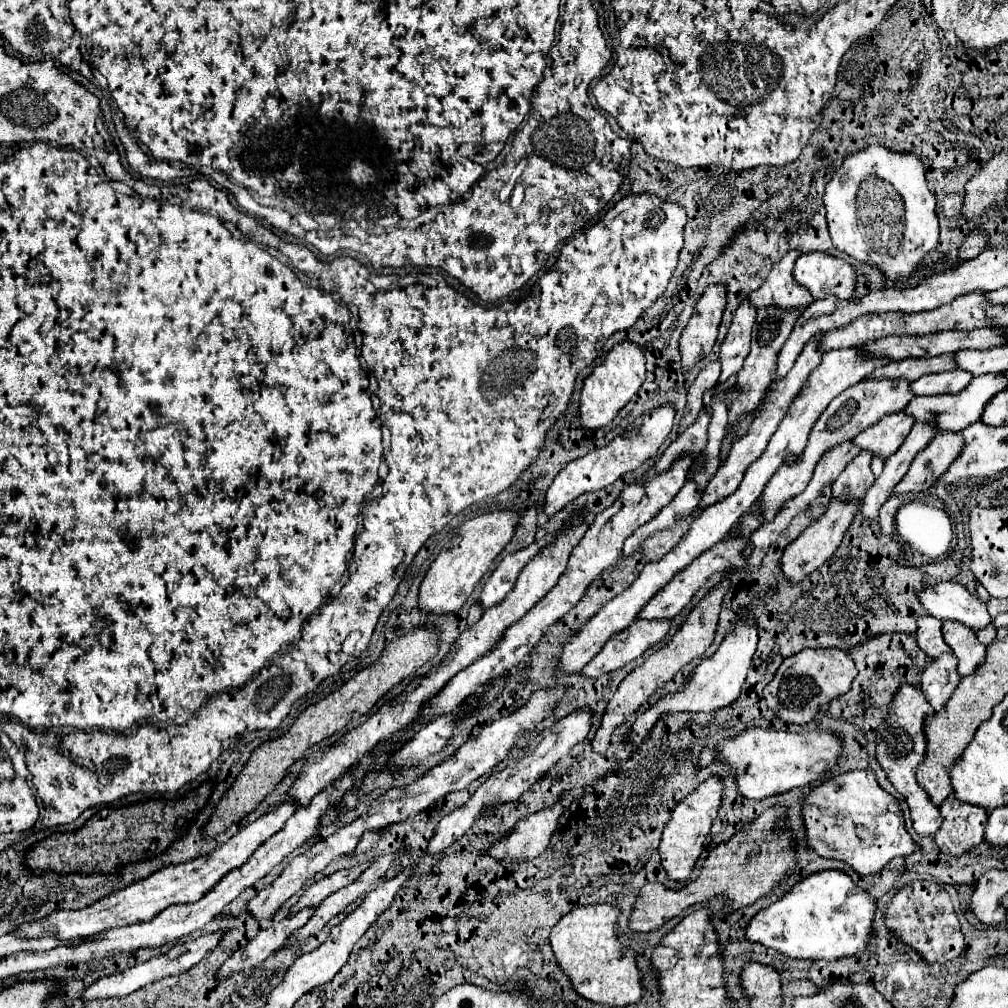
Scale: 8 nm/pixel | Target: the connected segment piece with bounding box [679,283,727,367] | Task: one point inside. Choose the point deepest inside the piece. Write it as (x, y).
(699, 336)

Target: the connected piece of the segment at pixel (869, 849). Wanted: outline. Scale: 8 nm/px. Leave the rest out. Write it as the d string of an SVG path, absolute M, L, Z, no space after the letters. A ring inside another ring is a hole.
M871 769L825 779L803 799L801 815L807 849L825 859L845 861L859 875L879 873L891 859L919 851L917 843L905 831L903 811L897 799L879 787Z

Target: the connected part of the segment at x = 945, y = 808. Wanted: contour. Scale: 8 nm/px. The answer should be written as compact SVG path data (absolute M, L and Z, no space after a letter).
M949 795L939 811L943 825L933 839L943 853L959 857L983 841L983 823L987 823L987 811L983 807L963 803L955 795Z

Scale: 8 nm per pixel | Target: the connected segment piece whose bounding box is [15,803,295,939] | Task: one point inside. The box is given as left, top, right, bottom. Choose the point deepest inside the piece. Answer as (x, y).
(187, 882)

